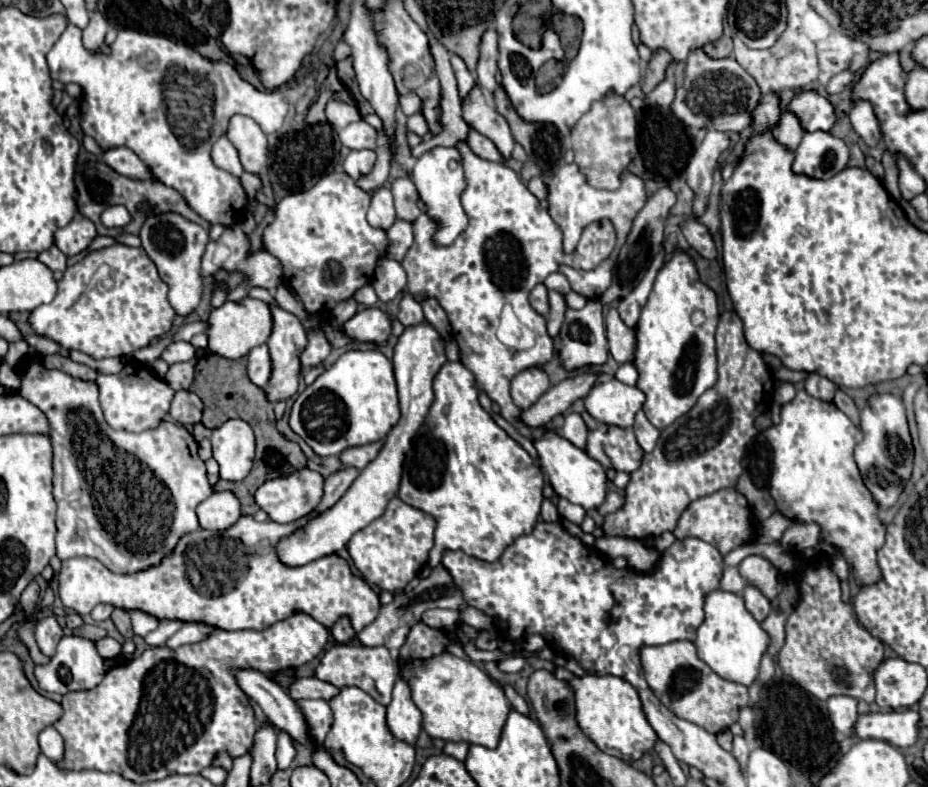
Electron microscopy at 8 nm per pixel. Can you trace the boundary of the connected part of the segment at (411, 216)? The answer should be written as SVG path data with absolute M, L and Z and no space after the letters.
M402 177L392 184L391 192L395 198L395 210L397 216L407 220L407 222L415 222L417 216L422 213L417 206L417 188L411 178Z

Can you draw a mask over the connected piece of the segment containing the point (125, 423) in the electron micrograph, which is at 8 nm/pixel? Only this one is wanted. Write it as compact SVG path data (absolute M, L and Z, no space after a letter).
M139 362L127 364L119 374L113 374L113 376L99 374L95 382L99 384L99 402L107 424L129 432L155 428L169 412L169 402L173 400L173 394L175 394L165 380L159 380L145 364L139 364Z

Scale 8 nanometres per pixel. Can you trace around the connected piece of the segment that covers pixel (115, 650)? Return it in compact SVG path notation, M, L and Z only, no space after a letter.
M109 636L97 640L95 646L97 646L97 652L101 658L115 658L117 654L121 654L121 644Z

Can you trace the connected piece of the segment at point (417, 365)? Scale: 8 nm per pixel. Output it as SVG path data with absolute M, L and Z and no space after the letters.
M427 322L413 324L411 328L405 328L405 332L397 338L397 344L393 348L393 372L397 380L397 390L399 390L399 406L401 406L401 418L391 428L391 432L385 438L383 448L379 450L377 458L367 464L351 484L351 488L343 494L343 498L329 508L327 512L319 514L313 518L305 528L297 530L293 536L287 536L279 542L277 552L279 558L289 564L289 566L303 566L311 560L317 560L321 556L339 552L349 538L371 524L375 518L379 518L391 500L391 496L397 494L399 490L399 480L401 480L401 470L403 470L403 460L407 448L411 448L411 440L423 426L423 420L431 408L433 402L433 376L439 372L439 368L447 362L445 358L445 346L443 338L439 332Z

